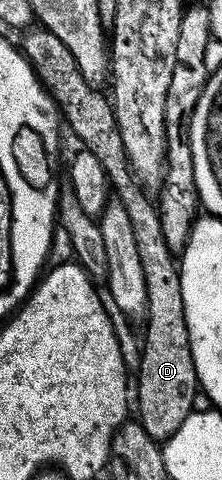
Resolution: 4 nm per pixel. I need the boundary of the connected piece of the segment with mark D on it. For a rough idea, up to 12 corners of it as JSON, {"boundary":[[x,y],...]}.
{"boundary":[[26,29],[20,51],[133,224],[147,335],[138,422],[162,444],[200,393],[181,276],[135,180],[114,105],[69,48]]}

